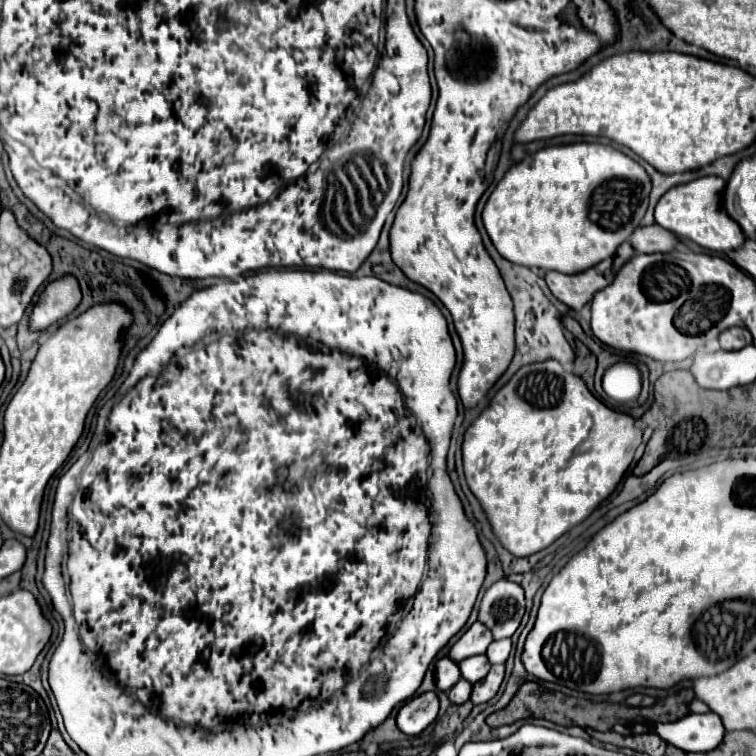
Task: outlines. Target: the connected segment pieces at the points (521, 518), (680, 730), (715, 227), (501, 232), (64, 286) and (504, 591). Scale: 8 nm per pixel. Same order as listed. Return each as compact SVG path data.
M541 361L541 363L529 363L523 365L491 399L489 407L467 427L465 437L463 437L463 471L465 471L465 481L471 489L471 493L477 497L477 501L481 503L481 509L485 511L489 525L495 533L495 537L499 539L499 543L513 553L515 557L529 557L545 547L549 547L555 539L559 539L563 533L571 531L575 525L579 525L581 521L585 521L595 509L607 499L615 487L619 485L619 481L623 479L625 471L629 469L635 449L641 443L641 431L635 427L635 421L625 415L625 413L617 413L609 407L605 407L599 399L595 399L591 395L591 391L587 389L587 385L581 381L581 377L567 373L561 363L557 361Z
M711 711L703 715L689 713L675 723L659 723L655 731L663 741L689 753L713 751L725 735L725 727L719 715Z
M699 177L695 181L681 183L659 199L655 207L655 221L667 231L691 239L711 251L729 253L733 249L739 249L747 237L743 229L723 211L723 187L725 181L721 177Z
M601 143L545 147L515 163L489 195L483 225L501 257L515 265L579 273L615 255L649 203L651 181L639 163Z
M69 275L63 279L51 281L43 289L37 305L31 311L29 331L33 333L47 331L59 319L65 319L79 305L79 301L81 301L81 291L79 291L77 279L71 279Z
M501 579L485 591L477 619L493 633L493 639L499 641L511 637L517 631L523 613L525 613L523 589L509 579Z

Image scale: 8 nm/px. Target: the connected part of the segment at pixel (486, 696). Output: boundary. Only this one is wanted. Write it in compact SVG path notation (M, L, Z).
M505 665L491 667L489 675L487 675L485 679L481 679L479 683L473 685L473 693L471 693L473 705L487 703L489 699L493 699L495 693L499 691L499 685L501 685L501 681L503 681L503 675L505 675Z

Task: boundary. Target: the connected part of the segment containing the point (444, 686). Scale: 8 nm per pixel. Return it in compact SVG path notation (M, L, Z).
M449 657L439 659L435 667L437 667L435 669L435 685L441 691L449 691L461 679L459 665L455 665L455 661L451 661Z

